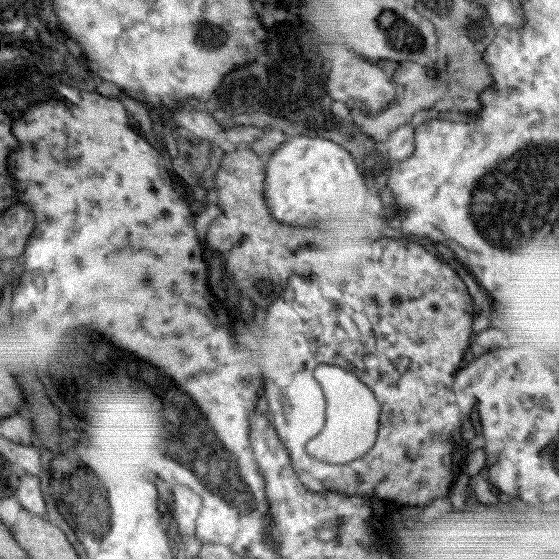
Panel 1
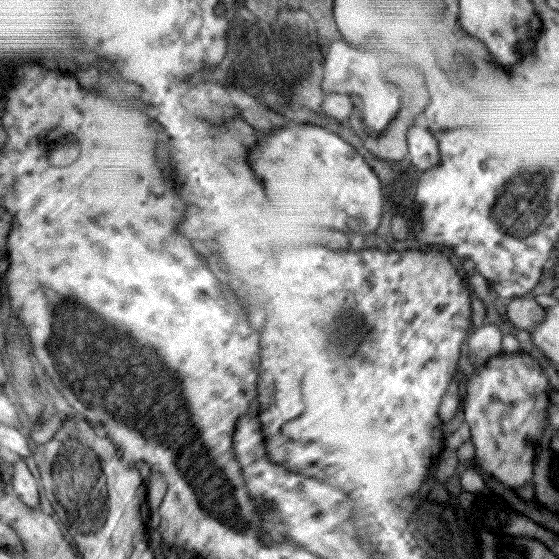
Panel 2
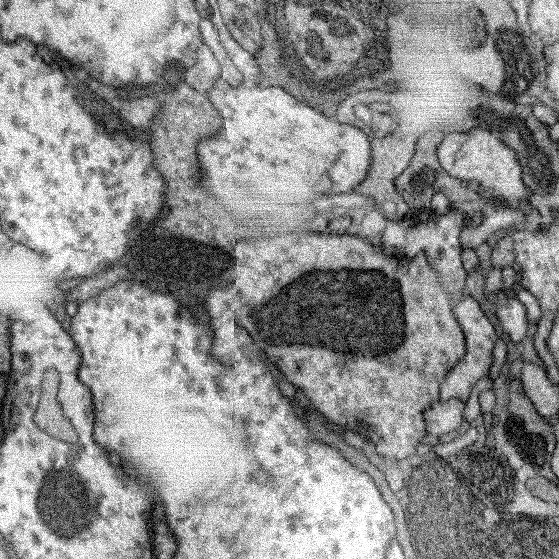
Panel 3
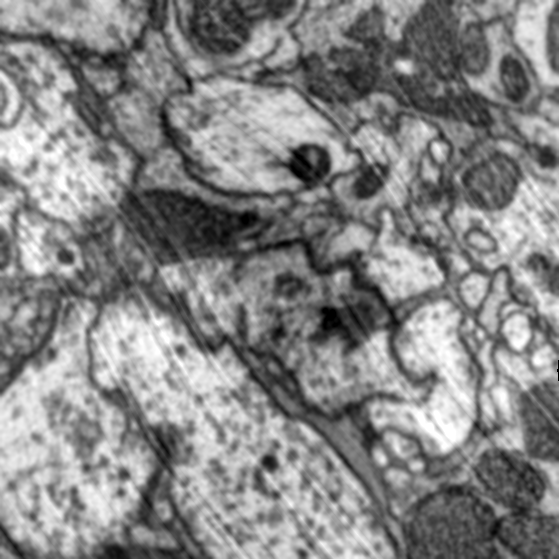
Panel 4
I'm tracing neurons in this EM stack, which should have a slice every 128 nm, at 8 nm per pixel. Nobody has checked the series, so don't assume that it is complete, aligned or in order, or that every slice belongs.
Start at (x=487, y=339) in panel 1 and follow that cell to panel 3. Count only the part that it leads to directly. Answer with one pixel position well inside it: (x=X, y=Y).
(x=442, y=418)

